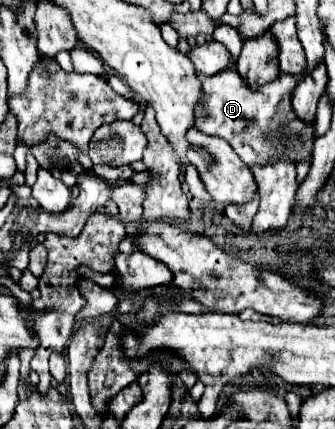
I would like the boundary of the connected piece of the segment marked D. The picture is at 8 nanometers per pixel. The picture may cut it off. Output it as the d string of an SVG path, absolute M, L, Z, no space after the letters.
M231 69L219 71L219 73L211 75L211 77L199 75L199 81L201 81L201 89L203 89L203 97L205 99L201 99L197 103L197 107L195 107L195 127L199 131L203 131L205 135L223 137L233 147L233 151L241 157L243 163L251 165L257 159L265 159L265 155L269 155L269 147L277 147L277 143L285 143L285 147L289 147L289 155L293 155L293 161L301 161L311 153L313 141L315 141L315 137L313 137L315 129L313 127L305 127L305 123L301 123L293 115L291 101L289 101L289 107L285 107L285 115L281 115L281 119L273 121L273 117L275 117L273 111L277 111L277 103L281 103L281 95L289 95L291 97L291 91L295 89L295 77L293 75L279 75L279 79L275 83L267 83L259 91L251 91L245 83L241 83L237 71L231 71Z

